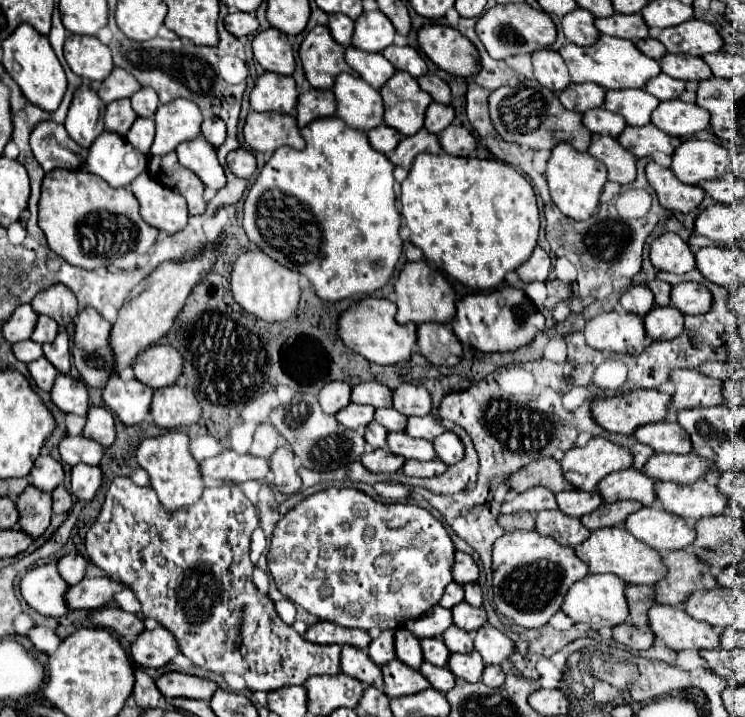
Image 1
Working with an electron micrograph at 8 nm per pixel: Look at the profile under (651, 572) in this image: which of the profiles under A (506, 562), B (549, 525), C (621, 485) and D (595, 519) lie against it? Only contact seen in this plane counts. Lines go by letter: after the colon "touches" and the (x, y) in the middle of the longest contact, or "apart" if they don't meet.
A: touches (581, 560)
B: touches (582, 541)
C: apart
D: touches (606, 526)

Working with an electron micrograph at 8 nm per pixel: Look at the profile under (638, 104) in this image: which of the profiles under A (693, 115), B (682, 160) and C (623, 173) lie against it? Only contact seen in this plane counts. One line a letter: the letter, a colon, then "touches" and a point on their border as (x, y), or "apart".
A: touches (652, 112)
B: apart
C: apart

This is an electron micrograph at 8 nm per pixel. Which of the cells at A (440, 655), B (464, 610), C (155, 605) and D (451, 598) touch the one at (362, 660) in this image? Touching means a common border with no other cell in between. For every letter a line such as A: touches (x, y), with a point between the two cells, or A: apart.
A: apart
B: apart
C: touches (339, 658)
D: apart

